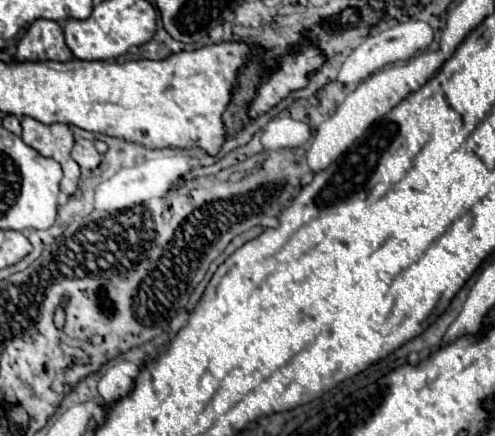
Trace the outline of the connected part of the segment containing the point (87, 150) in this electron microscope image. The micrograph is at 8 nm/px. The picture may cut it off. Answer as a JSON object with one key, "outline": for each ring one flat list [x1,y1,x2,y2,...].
{"outline":[[78,138,72,148,72,158,78,162,82,170,94,170,100,164,100,154,90,140]]}

